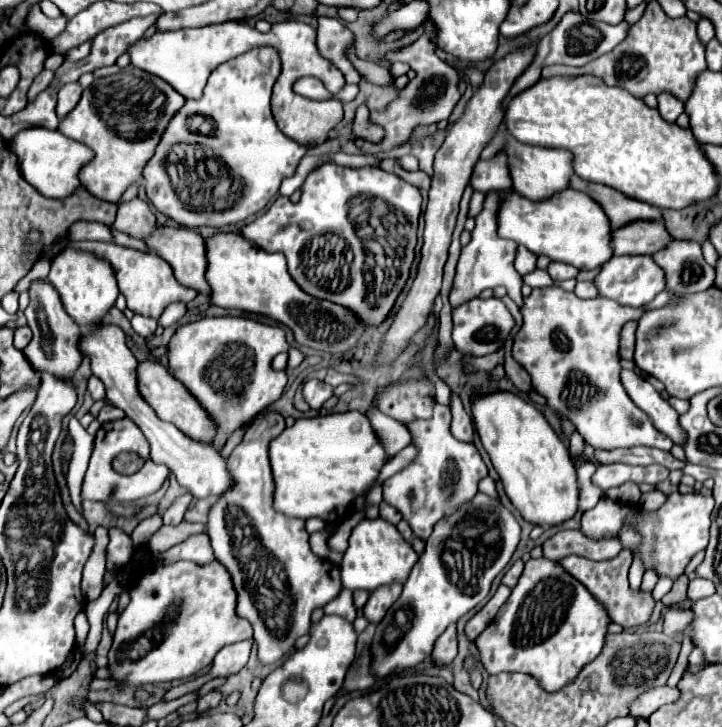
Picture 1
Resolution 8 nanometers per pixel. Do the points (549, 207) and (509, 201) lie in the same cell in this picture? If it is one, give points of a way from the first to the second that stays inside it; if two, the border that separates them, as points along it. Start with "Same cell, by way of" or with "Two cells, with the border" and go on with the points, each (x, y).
Same cell, by way of (529, 206)

